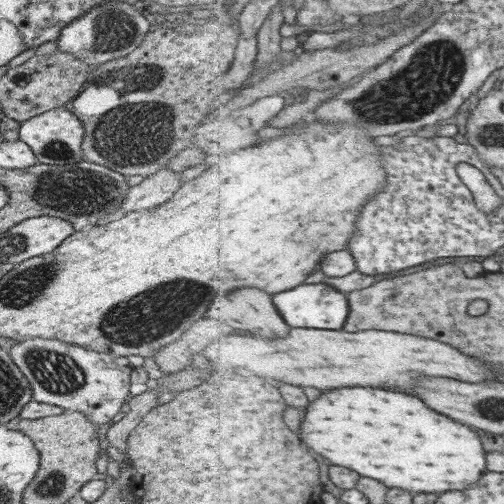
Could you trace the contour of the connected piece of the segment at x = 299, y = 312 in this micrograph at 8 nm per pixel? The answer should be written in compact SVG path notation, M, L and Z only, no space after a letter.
M321 282L319 284L301 284L299 288L293 288L275 296L275 304L279 304L279 313L287 324L291 326L307 326L307 328L325 328L325 330L339 330L345 326L349 318L349 297L347 293L338 288Z

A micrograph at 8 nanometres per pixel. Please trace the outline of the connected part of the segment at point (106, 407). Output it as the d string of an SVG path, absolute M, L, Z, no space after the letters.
M43 338L19 340L7 354L31 387L31 398L62 410L81 412L97 425L111 422L124 409L132 366L127 357L93 352L79 345Z

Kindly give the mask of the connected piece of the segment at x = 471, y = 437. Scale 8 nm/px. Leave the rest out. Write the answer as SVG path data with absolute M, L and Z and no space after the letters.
M337 388L323 392L307 408L301 426L301 438L321 456L337 466L357 470L361 476L371 476L391 488L405 488L411 492L447 492L465 490L487 472L485 448L481 436L469 426L451 420L429 408L423 400L403 392L389 392L377 388Z

